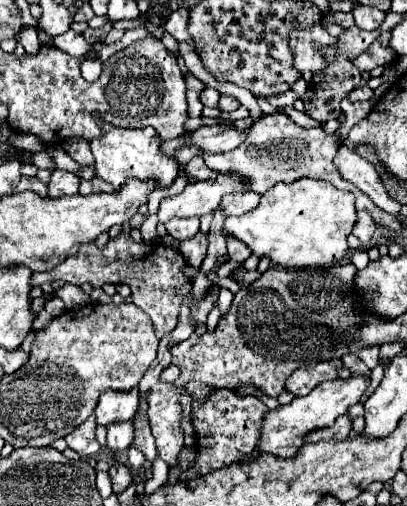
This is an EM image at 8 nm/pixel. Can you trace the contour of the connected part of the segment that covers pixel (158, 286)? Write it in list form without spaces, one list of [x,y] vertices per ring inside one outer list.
[[[121,232],[116,238],[109,240],[104,249],[98,249],[95,243],[84,244],[80,247],[80,255],[64,259],[56,269],[46,273],[34,273],[32,285],[40,287],[44,281],[62,279],[64,283],[90,283],[92,287],[102,287],[106,283],[120,283],[126,279],[126,285],[132,289],[132,303],[150,315],[156,329],[156,337],[164,339],[168,333],[176,329],[182,301],[190,297],[194,287],[194,279],[190,281],[190,277],[184,275],[184,267],[188,265],[178,249],[174,251],[168,245],[144,241],[138,245],[128,233]]]

